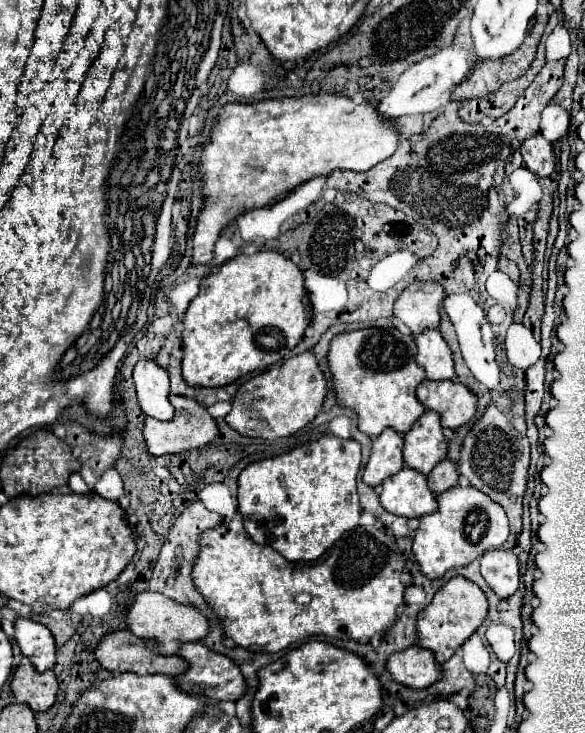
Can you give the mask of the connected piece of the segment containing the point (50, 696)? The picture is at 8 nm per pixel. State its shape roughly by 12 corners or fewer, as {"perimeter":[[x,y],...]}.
{"perimeter":[[22,658],[12,678],[18,702],[44,712],[58,696],[56,674]]}

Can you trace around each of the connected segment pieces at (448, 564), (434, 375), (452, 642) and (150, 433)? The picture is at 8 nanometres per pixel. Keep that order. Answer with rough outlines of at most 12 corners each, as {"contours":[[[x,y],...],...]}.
{"contours":[[[472,486],[436,496],[414,556],[428,578],[502,546],[502,506]],[[440,330],[416,336],[428,380],[452,380],[452,350]],[[454,576],[418,614],[444,664],[486,620],[486,594]],[[170,394],[178,416],[144,420],[154,456],[208,446],[218,424],[204,404]]]}

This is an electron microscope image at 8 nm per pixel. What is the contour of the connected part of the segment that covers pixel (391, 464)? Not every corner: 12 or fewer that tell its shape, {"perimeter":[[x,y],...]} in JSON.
{"perimeter":[[386,428],[374,438],[362,480],[378,486],[404,468],[404,436]]}

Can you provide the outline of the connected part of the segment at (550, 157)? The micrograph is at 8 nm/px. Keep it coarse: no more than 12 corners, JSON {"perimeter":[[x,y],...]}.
{"perimeter":[[542,134],[530,136],[522,148],[524,166],[538,176],[556,168],[552,144]]}

